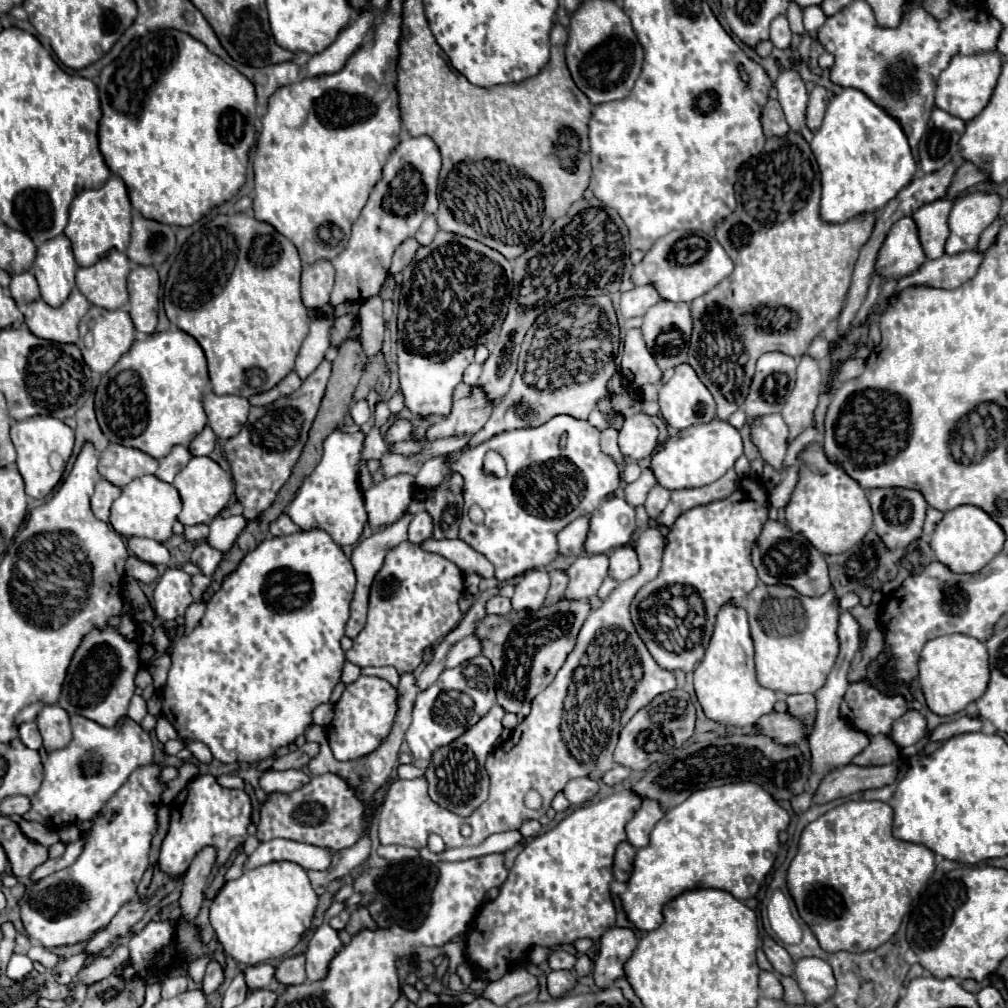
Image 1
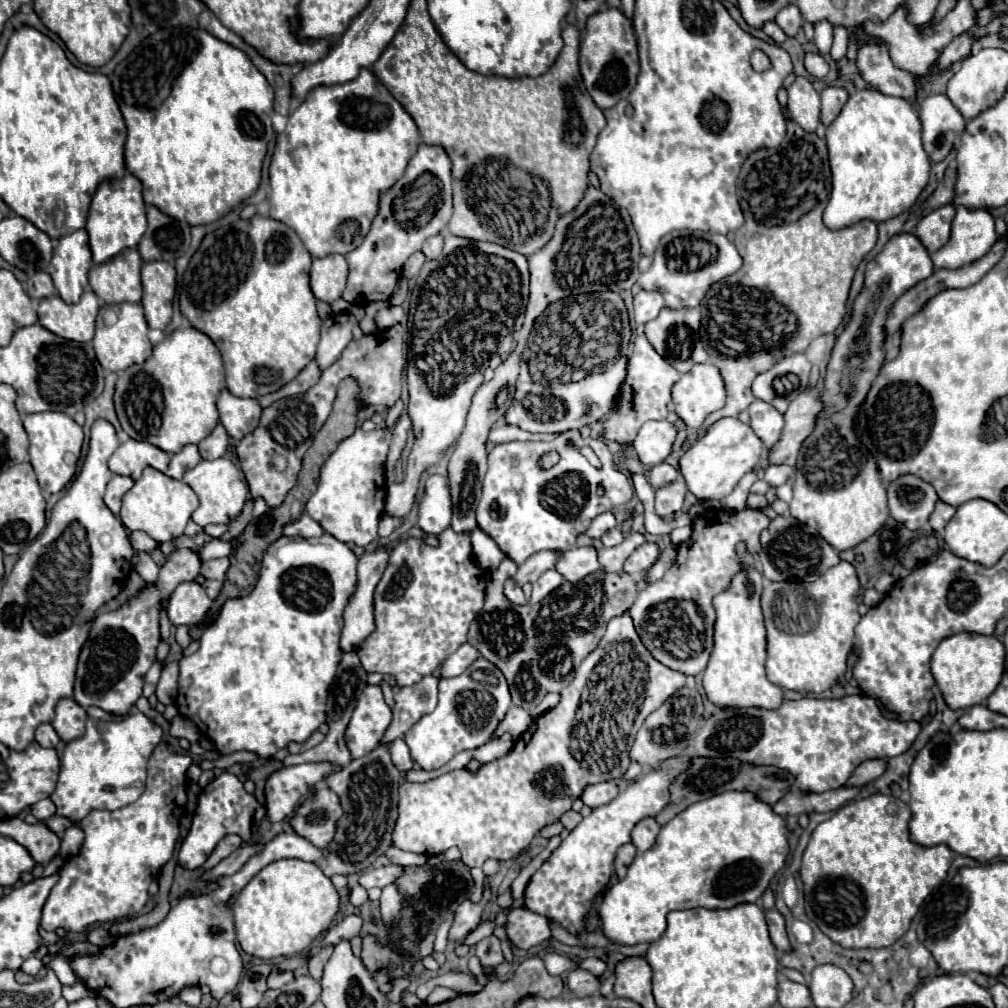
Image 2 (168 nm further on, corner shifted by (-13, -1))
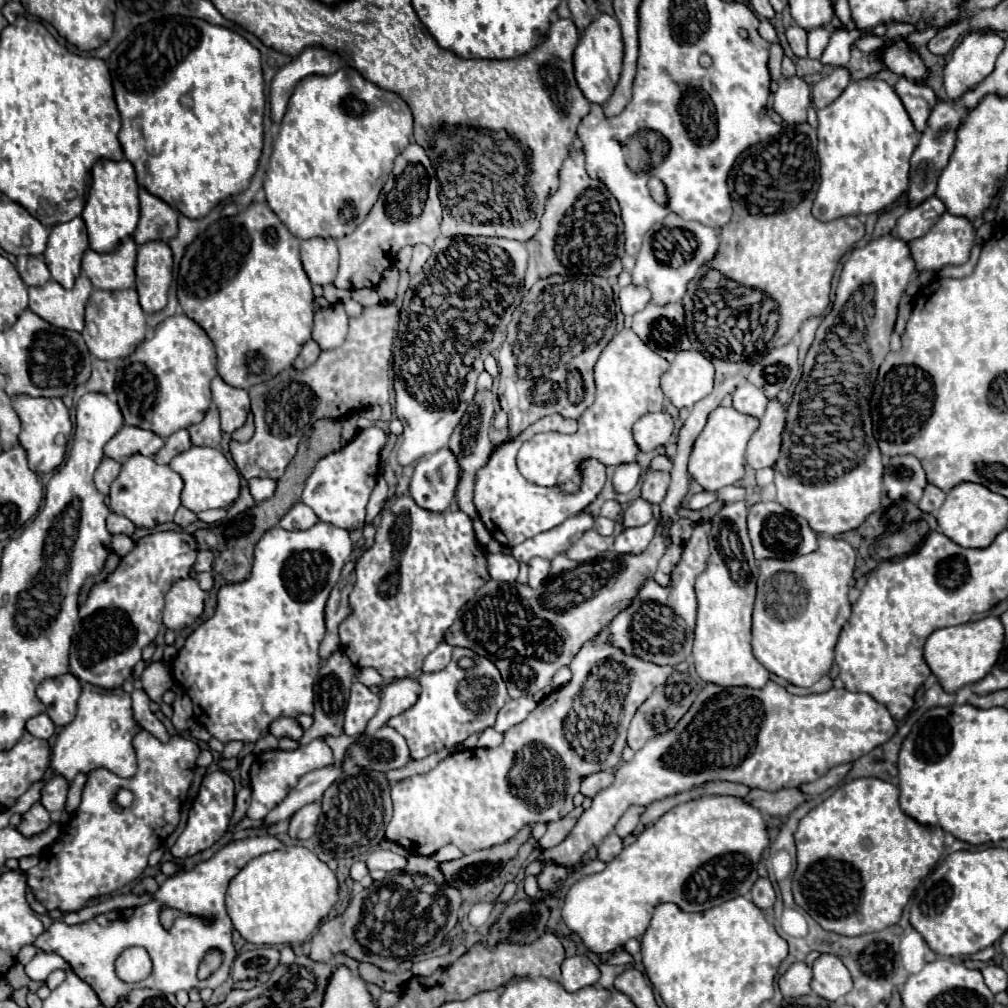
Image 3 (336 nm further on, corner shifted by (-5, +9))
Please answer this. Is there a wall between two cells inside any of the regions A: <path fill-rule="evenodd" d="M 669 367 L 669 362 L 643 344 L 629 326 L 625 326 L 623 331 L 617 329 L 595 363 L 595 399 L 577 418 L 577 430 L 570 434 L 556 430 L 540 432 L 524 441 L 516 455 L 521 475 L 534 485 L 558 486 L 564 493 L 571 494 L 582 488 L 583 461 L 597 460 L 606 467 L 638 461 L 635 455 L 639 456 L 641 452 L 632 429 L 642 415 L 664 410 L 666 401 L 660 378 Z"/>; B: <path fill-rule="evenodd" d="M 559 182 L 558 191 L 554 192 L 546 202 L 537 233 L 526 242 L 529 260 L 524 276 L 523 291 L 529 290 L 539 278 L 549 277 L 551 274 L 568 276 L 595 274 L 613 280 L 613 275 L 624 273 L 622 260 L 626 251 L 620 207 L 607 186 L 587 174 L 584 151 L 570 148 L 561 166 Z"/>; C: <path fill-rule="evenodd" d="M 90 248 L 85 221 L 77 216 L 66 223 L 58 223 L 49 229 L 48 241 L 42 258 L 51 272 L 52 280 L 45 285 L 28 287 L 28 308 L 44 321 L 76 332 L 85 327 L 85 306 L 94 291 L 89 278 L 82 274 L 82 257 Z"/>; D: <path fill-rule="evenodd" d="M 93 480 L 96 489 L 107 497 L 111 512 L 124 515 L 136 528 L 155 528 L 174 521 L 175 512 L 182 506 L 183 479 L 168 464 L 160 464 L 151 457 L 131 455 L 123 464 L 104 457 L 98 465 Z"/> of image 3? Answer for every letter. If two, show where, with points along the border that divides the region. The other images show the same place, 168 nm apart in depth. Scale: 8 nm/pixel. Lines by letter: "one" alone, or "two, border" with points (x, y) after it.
A: one
B: one
C: two, border (81, 273), (75, 279), (73, 286), (68, 289), (56, 280), (52, 280)
D: two, border (121, 464), (116, 477), (110, 483), (107, 496)

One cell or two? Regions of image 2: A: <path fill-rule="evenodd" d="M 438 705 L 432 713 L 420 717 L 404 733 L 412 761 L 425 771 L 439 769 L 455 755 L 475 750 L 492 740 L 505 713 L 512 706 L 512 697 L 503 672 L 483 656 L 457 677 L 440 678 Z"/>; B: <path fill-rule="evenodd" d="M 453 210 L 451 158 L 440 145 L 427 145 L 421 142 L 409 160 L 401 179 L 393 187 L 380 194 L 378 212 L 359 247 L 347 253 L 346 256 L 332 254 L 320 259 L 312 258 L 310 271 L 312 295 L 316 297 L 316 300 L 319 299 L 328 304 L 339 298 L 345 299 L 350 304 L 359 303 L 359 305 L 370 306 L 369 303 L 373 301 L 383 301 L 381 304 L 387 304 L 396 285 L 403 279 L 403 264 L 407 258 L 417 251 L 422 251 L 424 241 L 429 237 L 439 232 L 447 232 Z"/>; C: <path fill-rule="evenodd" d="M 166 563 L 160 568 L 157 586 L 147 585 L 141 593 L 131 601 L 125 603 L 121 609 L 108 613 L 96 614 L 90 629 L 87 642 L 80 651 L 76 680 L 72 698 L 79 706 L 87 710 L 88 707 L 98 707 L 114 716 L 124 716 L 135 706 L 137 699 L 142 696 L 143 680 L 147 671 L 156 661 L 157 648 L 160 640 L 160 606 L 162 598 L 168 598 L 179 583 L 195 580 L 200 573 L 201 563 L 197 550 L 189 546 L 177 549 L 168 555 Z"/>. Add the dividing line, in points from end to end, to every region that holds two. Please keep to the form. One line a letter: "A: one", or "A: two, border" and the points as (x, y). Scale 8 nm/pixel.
A: one
B: two, border (346, 256), (347, 277), (345, 288), (341, 294), (342, 297)
C: one

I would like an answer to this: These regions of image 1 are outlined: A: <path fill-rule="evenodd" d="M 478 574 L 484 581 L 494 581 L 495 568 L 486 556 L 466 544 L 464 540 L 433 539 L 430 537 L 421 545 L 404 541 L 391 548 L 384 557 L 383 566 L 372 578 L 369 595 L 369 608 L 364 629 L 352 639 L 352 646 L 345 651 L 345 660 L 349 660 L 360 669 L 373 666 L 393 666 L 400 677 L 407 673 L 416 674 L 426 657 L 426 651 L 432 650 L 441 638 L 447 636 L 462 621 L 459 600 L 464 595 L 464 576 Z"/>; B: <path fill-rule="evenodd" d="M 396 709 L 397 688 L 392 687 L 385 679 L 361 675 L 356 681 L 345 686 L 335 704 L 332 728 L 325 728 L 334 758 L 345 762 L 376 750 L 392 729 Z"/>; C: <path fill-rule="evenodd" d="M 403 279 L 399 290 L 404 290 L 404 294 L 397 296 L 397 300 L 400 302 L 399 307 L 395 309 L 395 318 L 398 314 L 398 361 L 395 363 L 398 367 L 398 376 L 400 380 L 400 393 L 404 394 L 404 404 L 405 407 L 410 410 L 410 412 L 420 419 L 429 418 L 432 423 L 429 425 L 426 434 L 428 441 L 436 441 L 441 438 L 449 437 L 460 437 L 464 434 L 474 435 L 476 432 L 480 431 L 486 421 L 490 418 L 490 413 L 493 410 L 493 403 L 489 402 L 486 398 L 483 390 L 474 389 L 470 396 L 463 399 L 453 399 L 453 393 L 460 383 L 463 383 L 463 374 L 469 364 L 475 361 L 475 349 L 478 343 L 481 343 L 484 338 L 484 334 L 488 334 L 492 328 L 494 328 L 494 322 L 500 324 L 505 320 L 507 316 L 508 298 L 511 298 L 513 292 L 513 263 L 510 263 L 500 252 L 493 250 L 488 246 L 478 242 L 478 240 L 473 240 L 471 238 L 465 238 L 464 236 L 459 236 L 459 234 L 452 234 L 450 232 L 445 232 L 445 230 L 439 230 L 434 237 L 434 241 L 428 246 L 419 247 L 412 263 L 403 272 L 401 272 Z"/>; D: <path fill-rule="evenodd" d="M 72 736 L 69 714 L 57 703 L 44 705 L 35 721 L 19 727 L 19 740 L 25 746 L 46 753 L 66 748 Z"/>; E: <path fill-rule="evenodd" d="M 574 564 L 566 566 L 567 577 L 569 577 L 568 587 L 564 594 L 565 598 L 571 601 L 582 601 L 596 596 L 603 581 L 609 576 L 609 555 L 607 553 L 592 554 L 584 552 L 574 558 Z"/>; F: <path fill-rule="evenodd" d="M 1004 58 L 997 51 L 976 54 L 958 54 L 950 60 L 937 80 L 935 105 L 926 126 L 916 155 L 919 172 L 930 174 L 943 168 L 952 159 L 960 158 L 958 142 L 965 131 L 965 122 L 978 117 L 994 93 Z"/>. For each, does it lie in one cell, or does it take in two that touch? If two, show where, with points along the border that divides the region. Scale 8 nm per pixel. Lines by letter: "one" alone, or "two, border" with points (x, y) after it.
A: two, border (420, 547), (432, 550), (446, 557), (464, 575)
B: one
C: two, border (454, 400), (448, 414), (433, 414), (430, 418)
D: two, border (35, 720), (37, 730), (41, 736), (42, 749)
E: one
F: two, border (934, 105), (959, 117), (964, 123)

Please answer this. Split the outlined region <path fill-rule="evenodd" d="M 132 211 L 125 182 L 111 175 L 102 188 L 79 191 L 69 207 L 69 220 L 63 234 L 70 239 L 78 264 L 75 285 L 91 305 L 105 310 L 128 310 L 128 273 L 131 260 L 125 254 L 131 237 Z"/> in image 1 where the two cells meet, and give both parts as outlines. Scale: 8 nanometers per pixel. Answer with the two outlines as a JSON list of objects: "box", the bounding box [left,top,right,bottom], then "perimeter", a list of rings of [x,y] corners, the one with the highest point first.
[{"box":[63,175,132,267],"perimeter":[[[111,175],[102,188],[79,191],[69,207],[69,220],[63,234],[70,239],[78,267],[93,266],[110,249],[125,252],[131,237],[132,211],[125,182]]]},{"box":[75,249,131,310],"perimeter":[[[110,249],[93,266],[78,267],[75,285],[91,305],[105,310],[128,310],[128,273],[131,260],[125,252]]]}]

